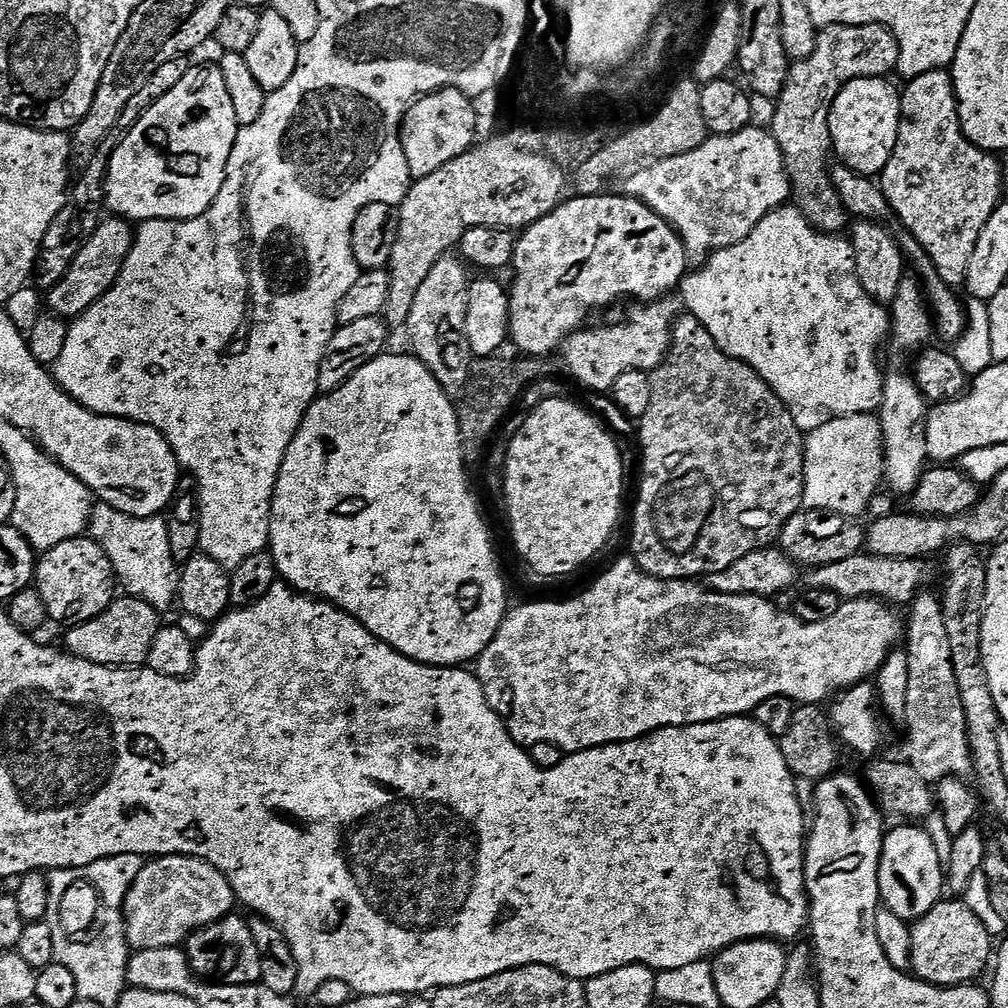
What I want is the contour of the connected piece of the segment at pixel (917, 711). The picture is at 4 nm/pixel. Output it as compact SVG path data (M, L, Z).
M928 592L917 593L909 610L910 616L904 628L904 651L907 654L906 706L902 713L906 718L906 761L929 784L937 784L944 777L966 778L972 773L972 752L969 750L968 727L965 711L958 694L957 679L951 649L948 647L948 622L944 619L941 599Z

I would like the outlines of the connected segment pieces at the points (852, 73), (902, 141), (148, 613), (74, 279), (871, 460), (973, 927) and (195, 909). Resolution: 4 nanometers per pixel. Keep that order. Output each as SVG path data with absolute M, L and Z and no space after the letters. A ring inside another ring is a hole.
M882 25L821 27L816 33L814 50L806 59L795 61L789 67L784 88L774 100L776 113L770 131L780 147L788 182L792 185L791 203L821 234L843 233L850 224L850 215L832 184L828 164L828 155L831 157L834 152L828 133L828 115L834 98L859 76L887 77L887 72L895 69L898 58L896 40Z
M939 70L924 73L921 76L909 79L900 92L900 129L898 130L898 142L894 146L894 150L890 154L890 162L886 162L883 172L878 176L878 188L883 193L883 197L887 201L889 209L896 214L897 218L901 220L902 228L909 231L910 234L918 240L922 246L922 250L926 252L933 263L936 265L936 270L941 276L942 282L951 286L960 286L965 283L965 276L967 274L968 256L972 252L973 244L976 241L979 229L975 226L983 226L990 218L993 211L995 211L998 204L1001 203L1002 196L1000 196L1000 164L995 155L990 152L984 151L976 144L971 144L963 132L960 131L960 116L956 113L956 91L952 85L952 73L948 70ZM954 225L964 226L964 236L968 236L968 239L955 242L955 244L948 244L948 231L951 230Z
M113 599L112 604L102 614L85 624L69 627L64 636L63 647L77 660L90 664L100 664L103 668L139 669L147 665L150 646L160 632L162 621L153 605L146 599ZM68 647L68 648L67 648Z
M104 218L94 230L92 236L75 249L64 277L54 287L47 289L46 308L52 316L65 322L71 322L82 315L94 302L98 302L112 288L122 266L132 249L134 228L127 220Z
M866 413L839 416L804 436L804 494L802 504L813 512L832 512L841 518L856 518L868 508L872 495L882 488L884 447L881 444L880 422Z
M950 898L954 900L948 899L941 899L939 904L933 906L925 916L921 916L910 928L911 975L917 980L923 980L926 984L934 984L937 988L950 988L958 984L972 984L979 981L976 979L983 974L987 964L989 967L990 953L994 948L993 937L989 936L986 926L968 909L967 905L956 898Z
M162 856L145 863L143 870L134 878L134 886L126 894L123 906L124 934L133 953L163 948L179 948L193 932L218 923L237 907L236 895L232 893L228 879L205 860L193 856Z

